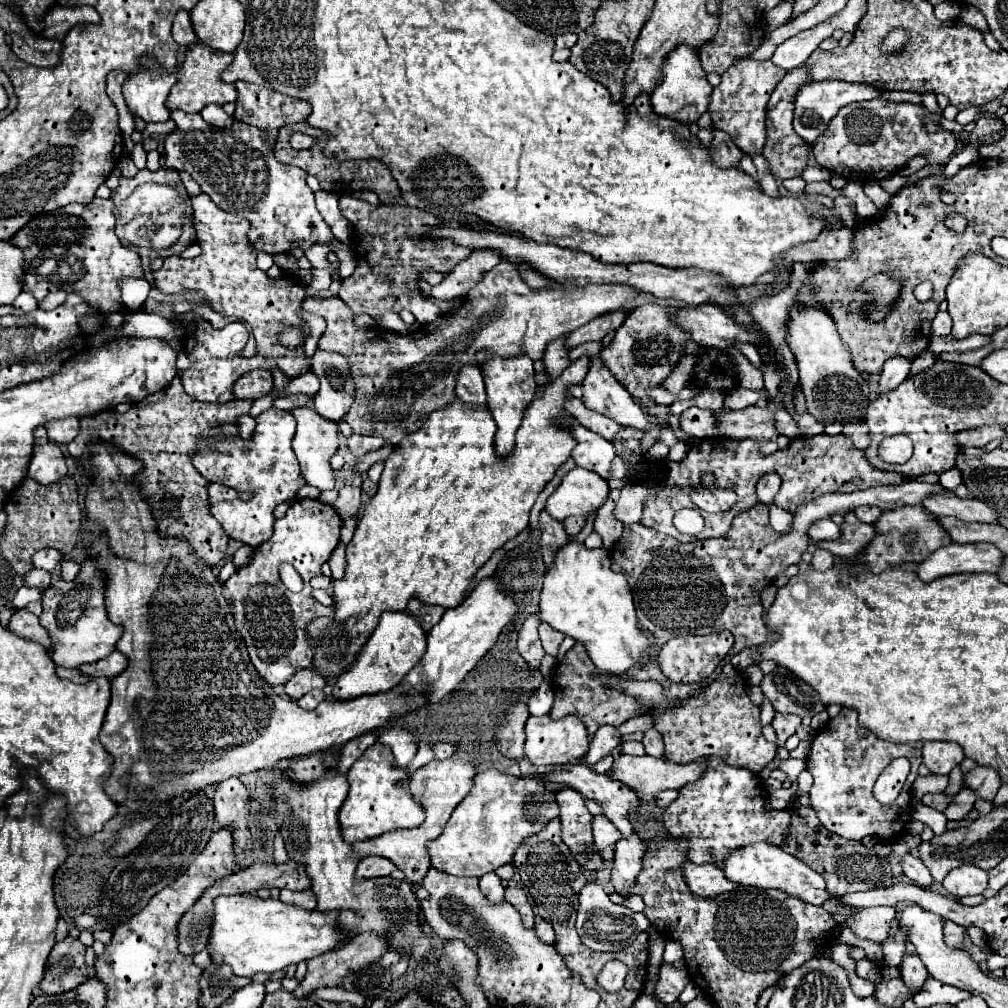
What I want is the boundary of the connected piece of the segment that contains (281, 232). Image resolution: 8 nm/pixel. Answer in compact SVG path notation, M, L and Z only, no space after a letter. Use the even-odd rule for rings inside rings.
M171 112L171 118L175 120L177 128L167 134L165 138L165 166L175 170L185 170L191 174L191 178L201 186L201 190L225 212L235 212L249 220L249 232L247 238L255 246L291 246L293 242L299 244L303 250L307 250L313 244L333 244L335 238L329 230L329 226L323 222L321 214L315 208L315 196L313 190L307 186L303 170L295 166L287 166L275 160L273 150L269 150L255 126L249 126L245 122L233 122L231 128L217 128L207 124L201 114L187 114L187 112Z

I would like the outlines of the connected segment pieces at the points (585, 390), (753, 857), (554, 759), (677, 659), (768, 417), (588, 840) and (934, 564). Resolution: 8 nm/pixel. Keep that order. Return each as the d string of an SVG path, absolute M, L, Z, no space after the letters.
M599 354L589 356L589 372L587 372L587 376L585 376L579 384L569 386L569 390L571 390L571 396L579 398L587 408L591 408L591 410L595 410L595 412L599 412L599 414L615 420L615 422L621 424L621 426L631 426L631 428L645 430L645 432L649 432L649 428L651 428L647 416L645 416L645 414L641 412L641 408L631 400L631 396L627 394L627 390L613 378L613 374L611 374L609 368L603 364L603 360L599 360Z
M759 842L755 846L745 846L743 850L737 850L727 858L725 862L725 878L731 882L737 882L741 886L757 886L757 888L779 888L791 896L797 896L809 904L823 906L827 900L833 900L837 896L829 894L825 888L825 880L821 874L811 870L803 860L787 854L779 846L771 846L767 842Z
M529 716L527 724L525 724L525 732L527 732L527 740L525 740L525 756L529 758L529 762L533 766L559 766L559 764L569 764L575 762L579 758L583 758L589 750L589 738L587 738L587 730L583 726L583 722L579 722L579 718L561 718L551 722L549 716Z
M719 632L719 634L709 634L709 636L678 636L673 637L661 646L659 652L659 666L661 672L677 684L683 682L699 682L705 676L711 676L711 672L719 666L719 662L727 656L727 652L731 650L731 634L727 632Z
M777 394L775 402L769 402L765 408L757 406L747 406L743 410L727 410L721 408L717 414L717 430L719 436L733 438L733 440L743 440L743 438L755 438L755 440L777 440L777 430L775 430L775 410L783 406L783 394Z
M563 788L555 794L559 804L559 820L561 820L561 840L569 846L577 864L587 872L597 872L607 868L607 862L601 858L595 848L591 834L591 820L583 796L573 788Z
M949 544L923 560L915 574L923 582L933 582L943 576L961 572L997 572L1003 562L1003 554L991 544Z

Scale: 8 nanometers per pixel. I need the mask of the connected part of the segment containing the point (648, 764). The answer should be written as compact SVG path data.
M619 754L609 772L611 780L623 782L627 788L639 794L657 794L661 790L679 790L687 782L693 782L703 774L705 760L675 766L665 758L651 756L629 756Z

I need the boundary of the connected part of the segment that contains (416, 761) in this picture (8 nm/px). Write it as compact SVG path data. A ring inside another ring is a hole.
M421 741L418 745L418 751L415 757L411 760L408 765L409 774L413 774L418 768L428 764L430 761L435 759L434 752L431 746L425 742Z

